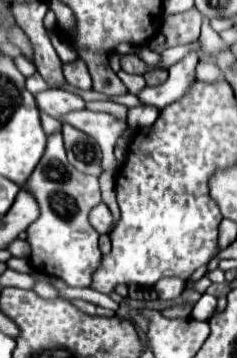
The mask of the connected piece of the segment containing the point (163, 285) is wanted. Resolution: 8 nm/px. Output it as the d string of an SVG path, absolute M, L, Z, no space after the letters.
M163 278L155 284L155 292L161 300L175 300L181 296L185 282L181 282L179 278Z

